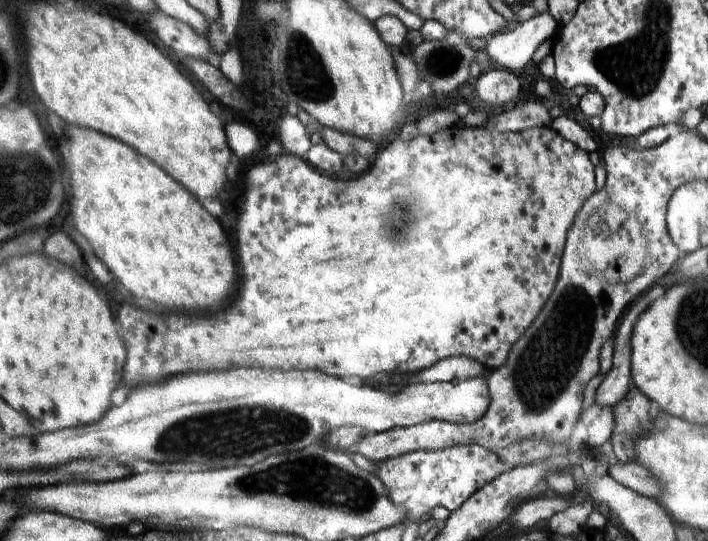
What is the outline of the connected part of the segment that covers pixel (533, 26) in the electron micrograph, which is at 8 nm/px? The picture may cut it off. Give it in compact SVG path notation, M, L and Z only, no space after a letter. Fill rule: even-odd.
M548 10L538 11L529 20L509 27L509 31L500 31L486 38L488 44L482 51L485 50L492 58L490 68L520 73L532 60L532 54L552 38L558 27Z

